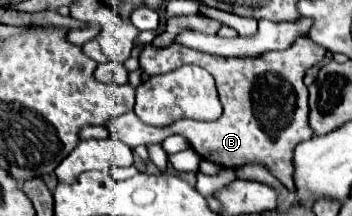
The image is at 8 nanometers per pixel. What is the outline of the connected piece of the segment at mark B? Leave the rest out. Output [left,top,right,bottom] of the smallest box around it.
[105,37,327,193]

